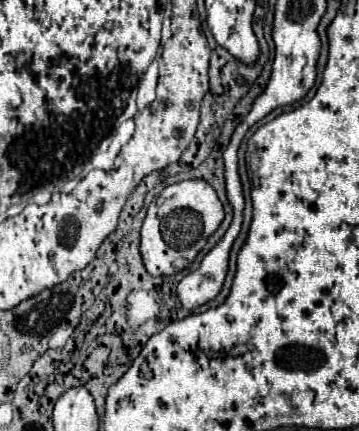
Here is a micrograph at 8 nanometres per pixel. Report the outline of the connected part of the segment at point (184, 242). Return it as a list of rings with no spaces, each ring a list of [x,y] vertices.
[[[189,179],[165,187],[149,205],[141,227],[141,255],[145,269],[157,277],[173,275],[189,267],[223,219],[223,205],[205,179]]]

